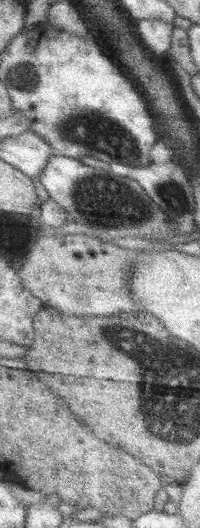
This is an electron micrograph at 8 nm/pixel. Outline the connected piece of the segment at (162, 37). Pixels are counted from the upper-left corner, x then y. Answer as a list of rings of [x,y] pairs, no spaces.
[[[144,19],[137,22],[138,31],[148,49],[155,55],[169,55],[174,39],[174,24],[160,19]]]

